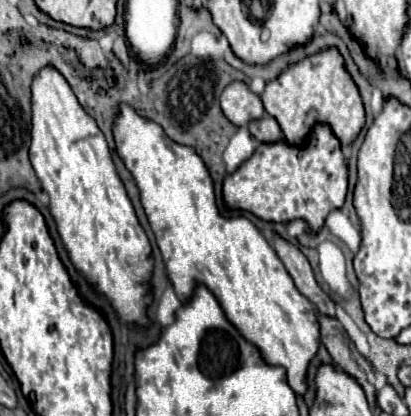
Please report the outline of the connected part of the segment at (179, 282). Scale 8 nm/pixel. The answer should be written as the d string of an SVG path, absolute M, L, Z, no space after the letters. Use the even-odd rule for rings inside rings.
M119 103L113 117L113 137L117 153L139 187L145 215L177 297L183 299L195 279L207 283L211 293L221 297L219 305L227 319L263 351L267 363L285 367L291 389L303 395L307 367L319 347L317 313L311 301L299 293L273 247L247 217L221 215L203 159L193 147L169 139L159 123L139 115L129 103Z

